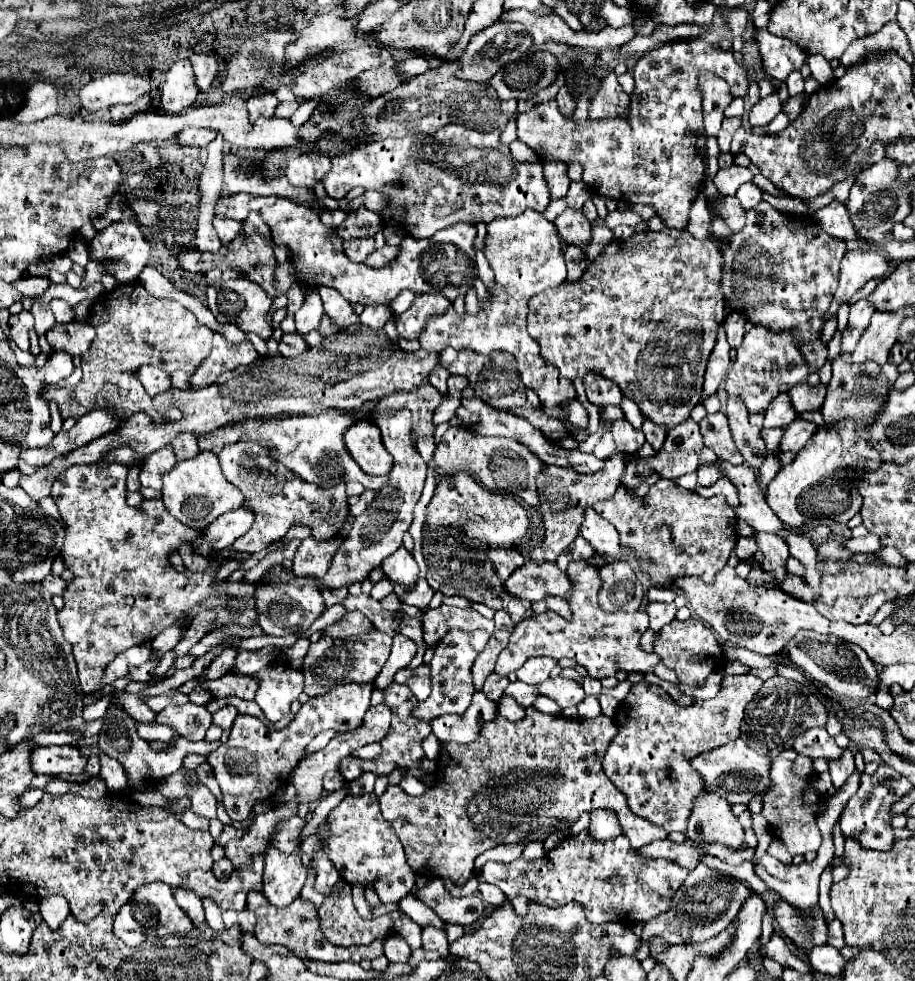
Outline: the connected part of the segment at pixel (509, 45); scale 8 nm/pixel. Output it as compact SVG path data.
M496 21L494 25L482 29L480 33L476 33L470 39L464 55L460 57L462 67L456 71L456 77L462 79L462 81L480 81L480 83L486 83L488 79L492 79L498 73L498 69L502 69L504 65L516 61L524 53L528 53L528 49L532 45L534 45L532 35L520 23L502 23L502 21Z

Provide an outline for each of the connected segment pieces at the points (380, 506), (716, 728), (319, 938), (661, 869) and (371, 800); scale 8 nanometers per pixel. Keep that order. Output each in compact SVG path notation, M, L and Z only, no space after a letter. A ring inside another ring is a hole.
M372 409L368 417L376 423L376 427L382 431L382 443L386 451L394 457L394 465L388 473L390 483L382 487L376 493L376 499L368 505L368 509L356 517L352 531L348 537L344 537L338 553L332 557L328 573L318 579L318 589L330 587L350 587L356 581L364 581L374 567L378 567L388 555L392 555L402 545L402 535L408 531L412 523L412 511L418 503L426 479L426 463L422 461L416 439L412 435L412 417L410 411L400 409L400 413L384 413L378 409Z
M726 675L716 699L696 701L692 707L678 707L654 683L634 683L618 707L614 717L618 735L604 757L604 773L626 795L630 811L664 827L668 833L686 833L692 801L704 793L704 785L690 767L690 759L738 739L746 705L760 691L762 683L754 675ZM668 767L672 773L666 773ZM656 803L660 803L660 809Z
M250 891L248 893L248 901L246 901L246 909L256 913L256 929L254 935L260 943L264 945L284 945L288 949L292 949L300 959L320 959L326 963L340 963L344 959L352 959L352 961L372 961L380 955L384 955L384 941L386 937L378 937L376 941L372 941L366 947L336 947L332 945L324 933L320 931L320 919L318 919L318 907L312 901L304 901L304 899L296 899L292 905L288 907L276 907L270 905L270 901L260 893L260 891Z
M586 829L580 831L574 837L566 837L556 849L550 851L550 855L544 855L542 861L526 861L518 858L512 863L486 863L482 869L482 877L470 877L468 881L457 886L449 879L443 878L445 888L453 897L470 896L478 891L478 883L486 882L502 889L506 897L510 897L514 911L524 917L528 911L528 901L548 907L562 907L566 903L580 903L584 907L584 915L590 923L606 923L606 921L620 921L622 925L634 925L648 921L664 911L670 909L670 899L680 889L688 875L688 869L680 867L674 861L668 859L646 859L636 855L636 851L630 847L630 841L626 835L616 837L614 841L598 841L594 839Z
M374 795L344 797L342 803L330 811L330 841L324 845L328 859L348 883L372 883L382 903L398 903L414 891L414 871L404 861L404 849L388 821L380 813Z

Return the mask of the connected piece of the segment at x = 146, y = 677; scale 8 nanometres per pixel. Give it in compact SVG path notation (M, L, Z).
M148 659L146 663L142 663L138 667L130 667L128 677L132 681L150 681L154 677L154 663Z

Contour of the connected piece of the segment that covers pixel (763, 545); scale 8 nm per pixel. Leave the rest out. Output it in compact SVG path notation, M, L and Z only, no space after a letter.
M756 533L756 539L758 539L758 549L764 553L762 571L772 573L776 585L780 585L790 575L786 567L786 561L790 557L786 541L774 533Z

